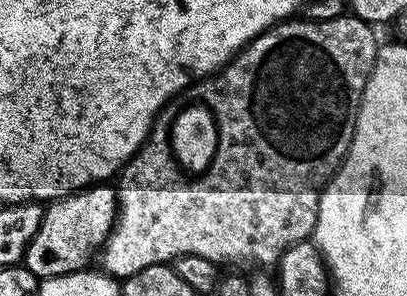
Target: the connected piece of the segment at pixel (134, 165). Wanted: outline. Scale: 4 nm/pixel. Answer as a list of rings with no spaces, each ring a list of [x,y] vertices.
[[[345,16],[325,22],[296,21],[277,22],[276,25],[271,26],[269,30],[265,30],[264,33],[256,37],[253,42],[242,47],[228,61],[223,70],[207,78],[199,79],[188,87],[187,97],[190,96],[192,98],[189,99],[209,107],[212,115],[216,118],[216,126],[220,129],[214,160],[205,168],[203,174],[189,176],[181,170],[176,159],[172,157],[172,122],[178,113],[178,106],[176,106],[175,101],[170,101],[161,108],[152,124],[152,131],[149,132],[148,139],[140,145],[140,151],[124,165],[123,170],[118,175],[118,183],[120,182],[121,187],[119,186],[119,189],[116,190],[116,205],[118,207],[116,223],[113,224],[108,239],[98,251],[98,262],[100,258],[98,266],[103,273],[117,280],[123,280],[142,272],[142,268],[172,264],[182,256],[202,256],[202,260],[210,260],[221,267],[232,265],[228,267],[272,268],[294,244],[307,242],[315,235],[320,194],[348,155],[348,149],[356,131],[356,117],[360,111],[360,101],[364,95],[368,78],[376,67],[378,41],[376,42],[375,36],[372,35],[373,27],[355,16]]]

